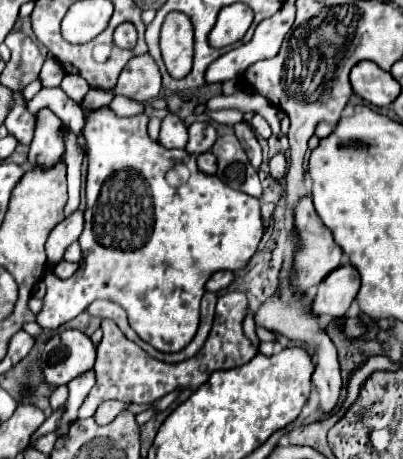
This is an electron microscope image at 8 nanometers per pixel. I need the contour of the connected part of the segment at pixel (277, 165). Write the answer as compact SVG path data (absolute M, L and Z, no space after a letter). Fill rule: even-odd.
M284 152L274 154L274 156L270 158L270 174L272 174L276 180L280 180L280 178L286 174L286 170L288 170L288 158L286 158L286 154L284 154Z

